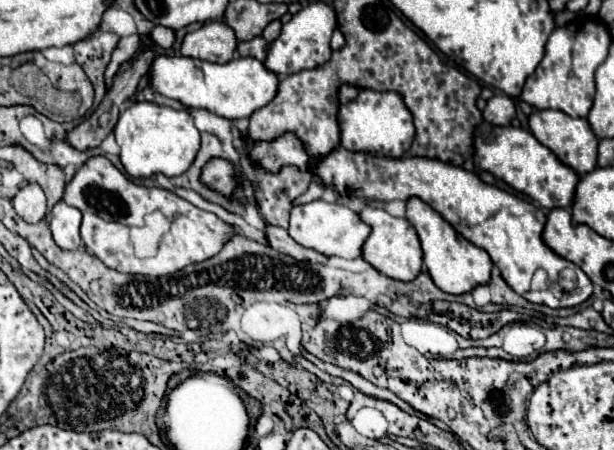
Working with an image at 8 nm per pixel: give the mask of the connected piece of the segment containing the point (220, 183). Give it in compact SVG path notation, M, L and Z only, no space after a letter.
M210 159L202 171L202 181L212 189L232 195L234 191L234 167L224 159Z

